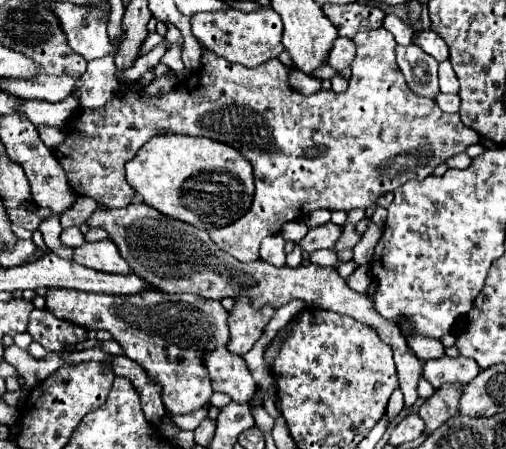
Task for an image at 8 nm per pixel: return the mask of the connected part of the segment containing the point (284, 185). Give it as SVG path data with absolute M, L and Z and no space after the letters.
M372 29L356 33L352 39L356 45L356 57L352 61L352 77L346 93L318 91L314 95L302 95L288 85L290 69L278 59L272 59L254 69L230 63L216 53L202 51L202 67L188 79L180 81L172 93L148 97L142 89L120 89L104 107L82 109L66 125L66 139L54 149L54 157L66 171L68 185L76 195L92 197L110 209L126 207L134 199L134 189L124 177L124 165L140 151L140 147L160 133L200 135L216 139L220 143L238 149L254 167L256 193L252 209L224 229L210 229L210 239L226 253L242 263L260 259L260 243L268 235L280 233L282 225L292 219L304 219L306 213L316 209L350 211L354 207L368 209L384 193L392 193L404 181L424 181L432 171L450 157L464 153L470 145L480 143L480 135L468 129L458 113L442 113L434 99L414 93L404 75L400 73L394 47L396 41L386 29Z

